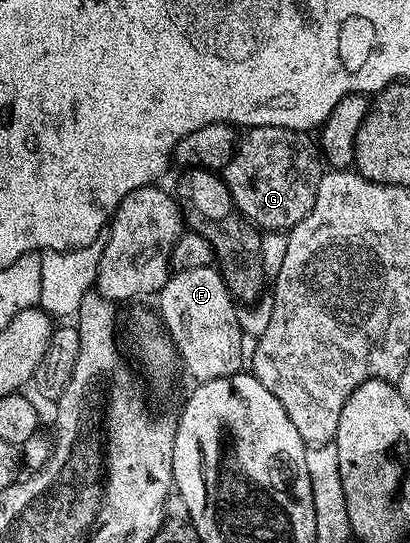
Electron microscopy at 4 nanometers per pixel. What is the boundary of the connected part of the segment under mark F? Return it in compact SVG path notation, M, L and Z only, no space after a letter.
M214 265L171 272L164 287L156 294L156 301L156 312L164 319L181 364L195 377L195 382L231 377L243 368L244 334L238 322L239 306Z

